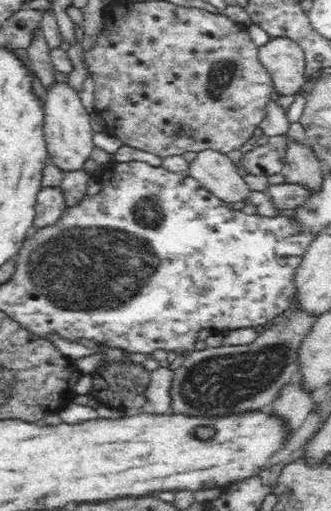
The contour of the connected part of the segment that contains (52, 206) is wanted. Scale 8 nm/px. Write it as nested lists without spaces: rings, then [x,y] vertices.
[[[60,186],[42,187],[36,198],[34,225],[39,229],[52,225],[67,207],[67,199]]]

